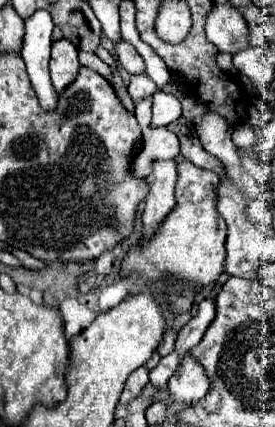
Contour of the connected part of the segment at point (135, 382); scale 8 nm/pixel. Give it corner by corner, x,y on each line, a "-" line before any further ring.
140,366
138,370
132,372
132,376
128,378
124,392
120,396
120,408
124,408
134,396
138,396
138,392
142,392
142,388
148,384
148,368

